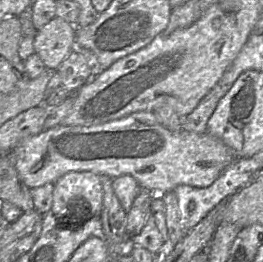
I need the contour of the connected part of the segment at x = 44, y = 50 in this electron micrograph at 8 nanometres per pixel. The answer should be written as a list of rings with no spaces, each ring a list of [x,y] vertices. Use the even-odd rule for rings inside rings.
[[[55,17],[36,32],[33,47],[47,69],[57,69],[76,48],[76,27]]]

